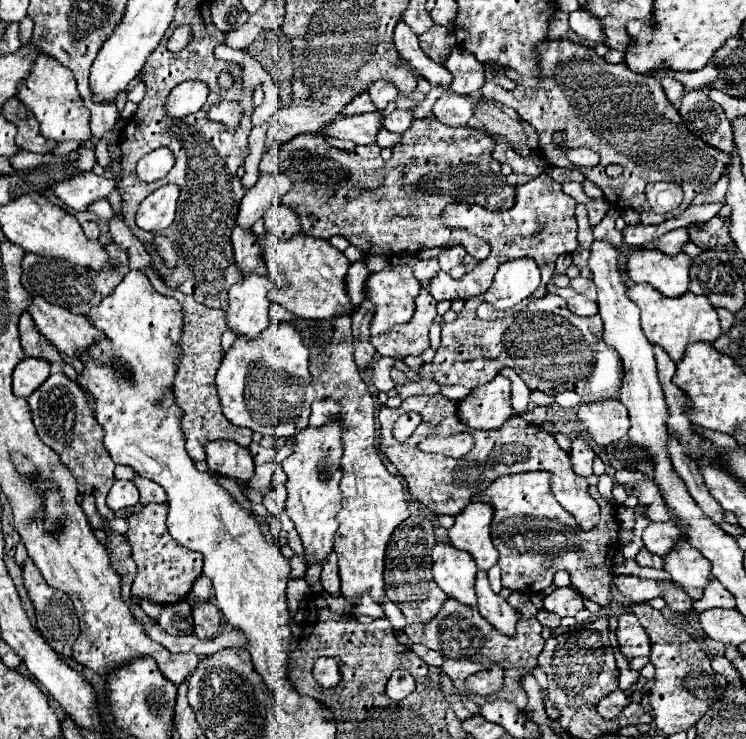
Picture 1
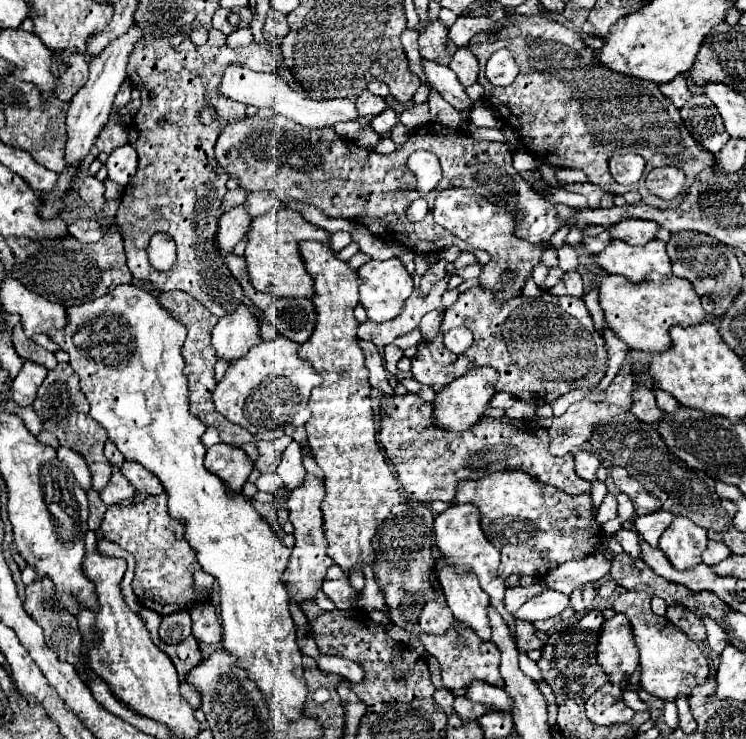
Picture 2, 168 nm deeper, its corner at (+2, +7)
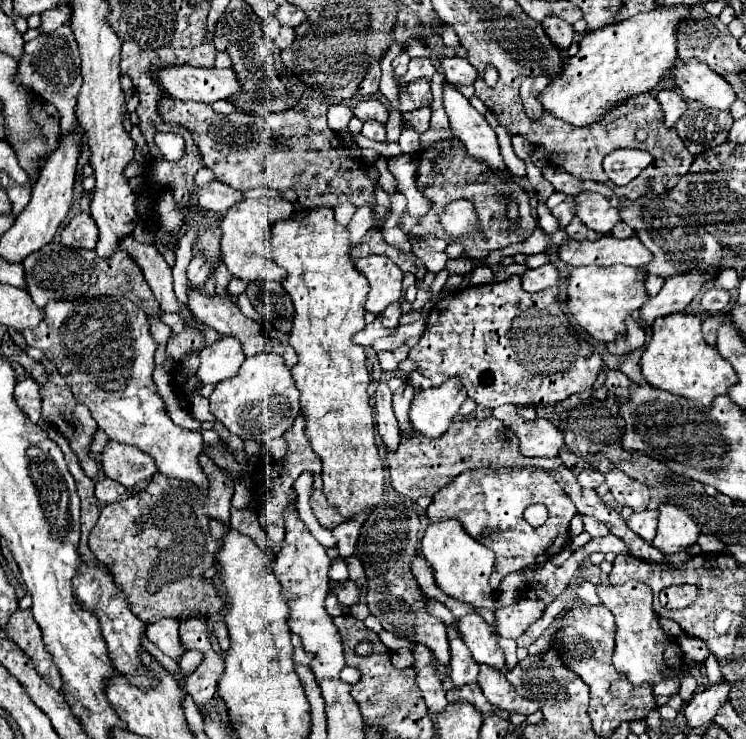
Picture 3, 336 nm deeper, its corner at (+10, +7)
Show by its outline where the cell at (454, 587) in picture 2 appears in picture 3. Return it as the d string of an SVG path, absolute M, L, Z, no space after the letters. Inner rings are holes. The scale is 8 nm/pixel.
M478 613L464 615L462 619L456 621L456 631L460 633L460 639L472 651L472 657L476 663L486 663L490 667L506 671L504 653L496 645L494 629L482 619L482 615Z

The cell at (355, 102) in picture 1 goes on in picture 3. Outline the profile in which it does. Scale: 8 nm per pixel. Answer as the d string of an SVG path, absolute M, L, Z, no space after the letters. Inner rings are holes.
M378 99L360 101L352 111L360 121L368 121L368 119L376 119L380 123L388 121L388 107L384 103L380 103Z

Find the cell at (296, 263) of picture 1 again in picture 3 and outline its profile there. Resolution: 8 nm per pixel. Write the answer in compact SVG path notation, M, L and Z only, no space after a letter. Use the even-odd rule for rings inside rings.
M262 197L262 199L244 199L238 205L234 205L222 219L222 239L220 239L220 251L222 261L226 263L228 271L242 281L276 281L282 283L286 279L284 269L276 265L270 251L270 231L276 221L284 221L294 215L294 203L276 197ZM258 249L260 255L258 255Z

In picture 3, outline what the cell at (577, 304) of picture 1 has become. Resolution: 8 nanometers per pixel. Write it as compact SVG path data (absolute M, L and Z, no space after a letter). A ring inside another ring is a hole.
M548 263L544 267L538 267L538 269L530 269L524 277L522 277L522 287L526 291L544 291L548 287L560 287L562 283L562 275L558 271L556 265Z

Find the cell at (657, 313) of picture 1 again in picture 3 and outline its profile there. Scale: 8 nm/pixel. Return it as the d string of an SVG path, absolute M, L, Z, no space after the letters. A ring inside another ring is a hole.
M576 267L568 283L568 309L576 321L598 341L616 341L618 335L626 335L626 317L638 311L648 301L646 281L638 279L636 267Z

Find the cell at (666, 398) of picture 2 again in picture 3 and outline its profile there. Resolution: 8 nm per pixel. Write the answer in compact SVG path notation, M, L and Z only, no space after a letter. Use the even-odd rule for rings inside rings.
M636 349L634 353L630 353L626 359L622 359L620 371L626 373L626 375L630 377L630 381L634 381L634 383L638 383L638 385L646 385L642 373L640 373L640 367L638 367L640 357L642 357L642 349Z

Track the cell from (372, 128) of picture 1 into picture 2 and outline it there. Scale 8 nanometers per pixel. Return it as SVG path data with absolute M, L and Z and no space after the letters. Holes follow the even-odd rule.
M230 65L224 71L224 77L218 85L218 93L222 97L240 101L244 105L254 105L254 107L272 107L276 113L300 123L306 129L322 129L336 125L340 121L354 121L358 117L356 105L352 99L332 99L332 101L314 101L304 91L295 91L286 81L278 77L278 73L256 73L246 67L236 67Z

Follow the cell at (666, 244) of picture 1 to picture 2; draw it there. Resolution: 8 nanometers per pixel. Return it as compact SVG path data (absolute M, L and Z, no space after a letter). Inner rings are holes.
M624 219L616 225L606 227L608 233L614 239L620 239L628 245L644 245L654 239L654 233L660 229L654 221L644 221L644 219Z

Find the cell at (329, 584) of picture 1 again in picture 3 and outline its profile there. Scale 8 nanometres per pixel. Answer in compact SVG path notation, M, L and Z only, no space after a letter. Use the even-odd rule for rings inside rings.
M330 581L330 591L338 597L338 601L342 603L342 605L346 605L346 607L350 607L350 605L354 605L356 601L358 601L358 595L360 595L360 591L358 591L358 587L354 585L354 581Z

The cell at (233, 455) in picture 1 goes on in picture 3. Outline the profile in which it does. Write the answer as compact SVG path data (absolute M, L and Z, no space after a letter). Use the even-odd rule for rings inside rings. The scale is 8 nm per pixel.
M202 453L198 457L198 463L210 481L208 497L200 497L198 493L194 497L188 497L186 483L168 479L168 477L162 477L160 473L156 473L144 491L140 491L128 499L120 499L116 503L106 505L100 511L100 519L96 521L96 525L90 533L88 545L90 545L92 553L112 569L116 587L124 593L132 613L136 613L136 617L140 617L144 623L154 623L164 617L174 617L174 619L210 617L214 613L218 613L224 605L220 593L214 589L214 583L204 581L202 573L212 567L214 553L220 547L220 543L216 539L212 539L212 535L208 531L208 521L218 519L226 525L230 523L230 499L234 495L236 483L206 453Z

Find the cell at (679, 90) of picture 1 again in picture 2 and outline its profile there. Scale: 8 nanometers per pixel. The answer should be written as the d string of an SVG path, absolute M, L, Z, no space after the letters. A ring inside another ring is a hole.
M684 75L676 77L676 79L674 79L672 83L668 83L668 85L660 85L660 91L662 91L668 99L672 99L672 103L674 103L678 109L692 97L692 93L690 93L690 89L688 89L688 85L686 85Z

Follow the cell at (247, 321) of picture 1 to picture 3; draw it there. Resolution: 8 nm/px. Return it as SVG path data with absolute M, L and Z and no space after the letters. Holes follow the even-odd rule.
M218 337L212 345L200 351L198 379L202 383L220 383L234 377L244 359L244 351L236 337Z

